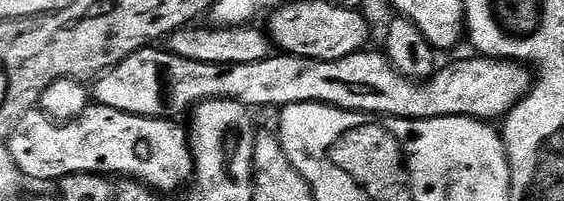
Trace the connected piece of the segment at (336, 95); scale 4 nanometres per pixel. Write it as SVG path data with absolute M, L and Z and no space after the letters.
M148 48L133 52L121 60L112 70L99 75L93 86L93 98L100 106L117 108L126 114L136 114L146 118L178 119L178 114L188 111L201 102L214 98L228 98L240 102L248 108L255 106L276 106L282 108L302 102L320 102L326 106L336 106L338 110L356 110L359 114L377 114L384 118L477 118L480 120L502 120L511 109L530 92L533 85L531 74L522 61L502 62L499 56L485 58L471 56L468 62L455 62L452 66L436 69L426 80L412 80L397 72L386 53L374 54L371 48L364 48L357 54L350 54L341 60L313 60L296 54L276 53L270 58L253 64L229 64L214 66L208 62L198 62L172 54L170 49Z

